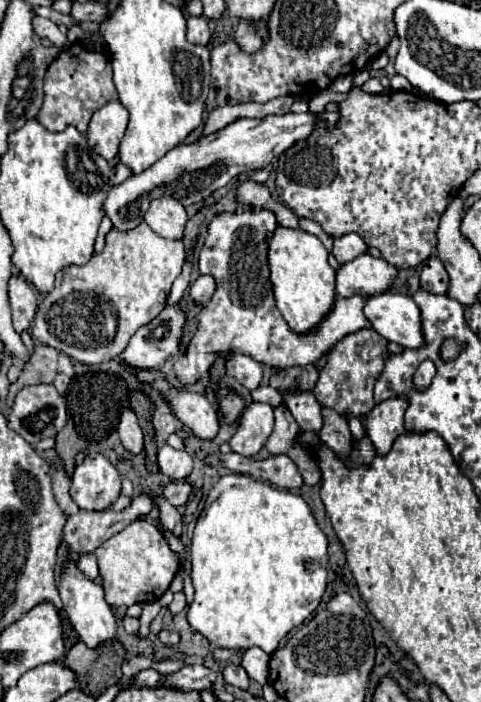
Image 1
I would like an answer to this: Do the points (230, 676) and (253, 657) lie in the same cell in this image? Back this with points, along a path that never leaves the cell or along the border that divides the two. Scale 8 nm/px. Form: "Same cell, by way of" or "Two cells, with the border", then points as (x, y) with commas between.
Two cells, with the border (238, 662), (238, 664), (242, 666), (244, 670), (246, 670), (248, 676), (251, 678), (252, 681)

